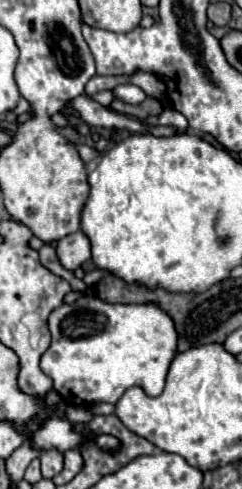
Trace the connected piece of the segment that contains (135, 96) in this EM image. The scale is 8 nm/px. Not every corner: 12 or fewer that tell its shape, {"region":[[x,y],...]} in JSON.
{"region":[[137,85],[113,87],[113,97],[137,105],[145,95]]}

